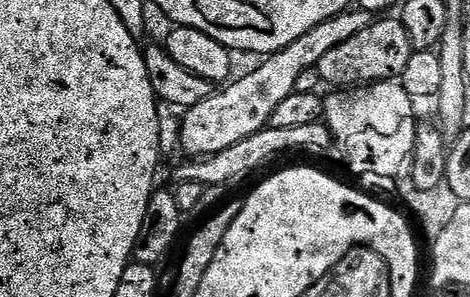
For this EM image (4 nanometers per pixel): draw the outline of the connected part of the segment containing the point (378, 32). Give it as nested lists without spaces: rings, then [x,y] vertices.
[[[377,18],[365,30],[359,30],[355,38],[347,38],[347,42],[339,42],[335,50],[323,54],[316,70],[318,77],[330,84],[330,89],[360,88],[367,84],[377,84],[380,80],[396,81],[403,74],[403,66],[407,66],[407,58],[411,58],[414,51],[400,19]]]

